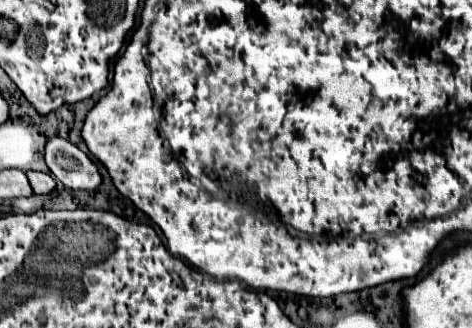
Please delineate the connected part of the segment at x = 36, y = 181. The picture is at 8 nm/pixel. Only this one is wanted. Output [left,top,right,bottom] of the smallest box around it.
[26,170,56,194]

